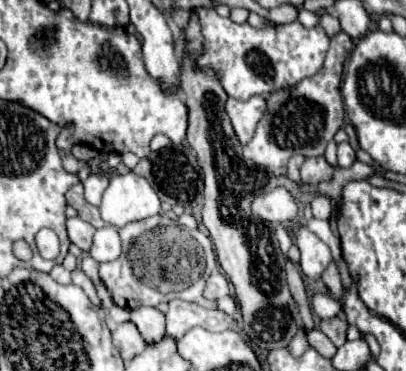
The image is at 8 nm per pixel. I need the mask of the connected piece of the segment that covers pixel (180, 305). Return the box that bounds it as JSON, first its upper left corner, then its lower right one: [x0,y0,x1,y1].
[166,299,232,339]

